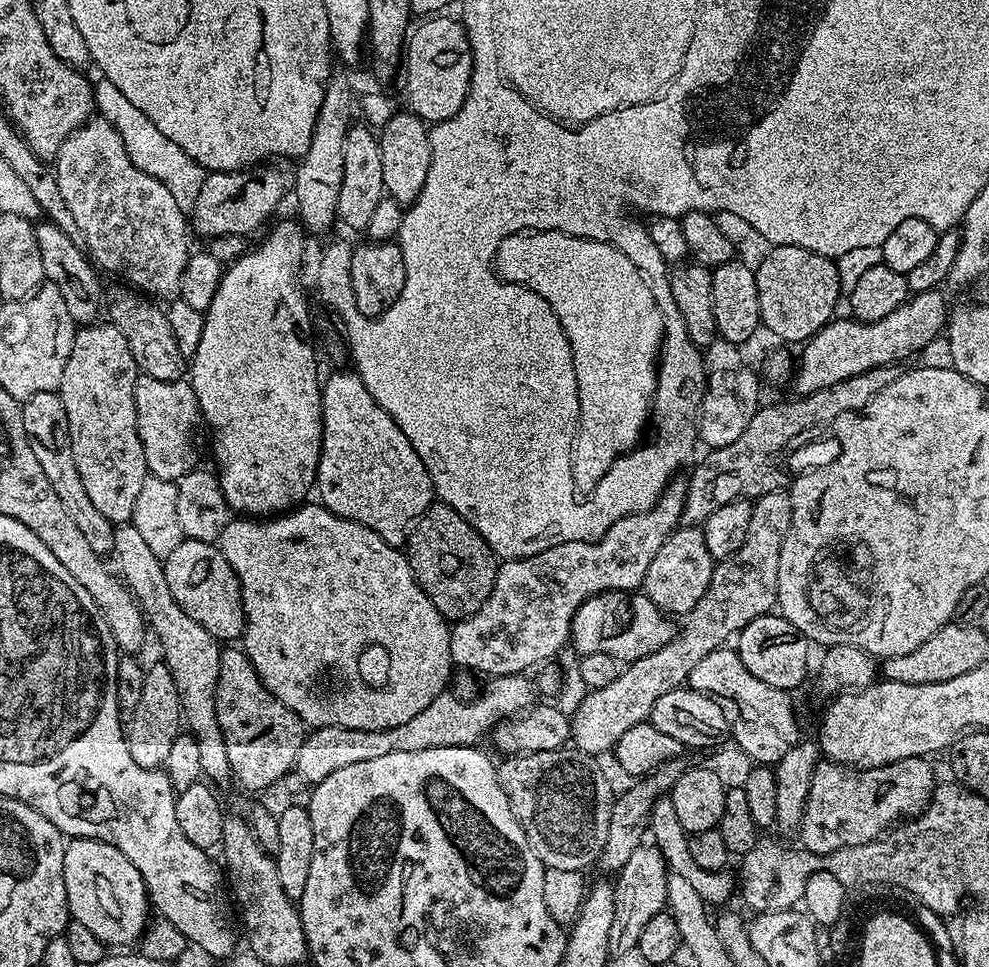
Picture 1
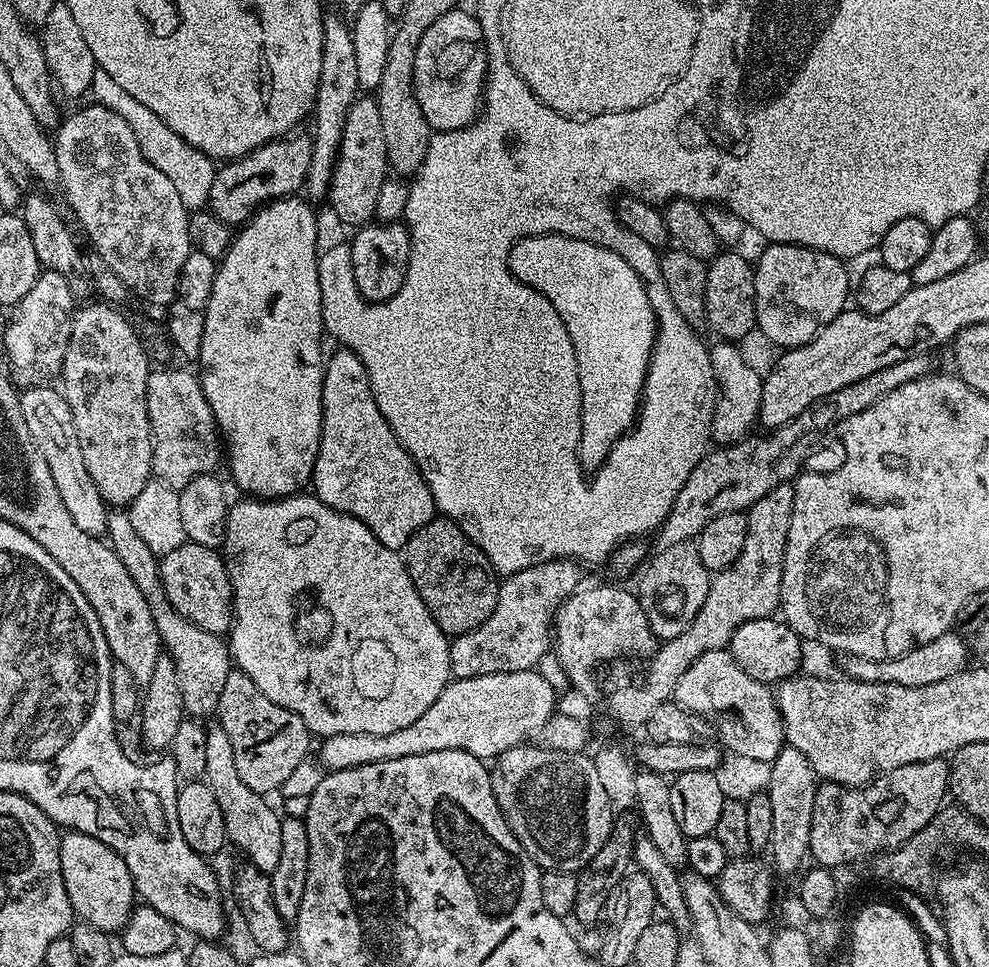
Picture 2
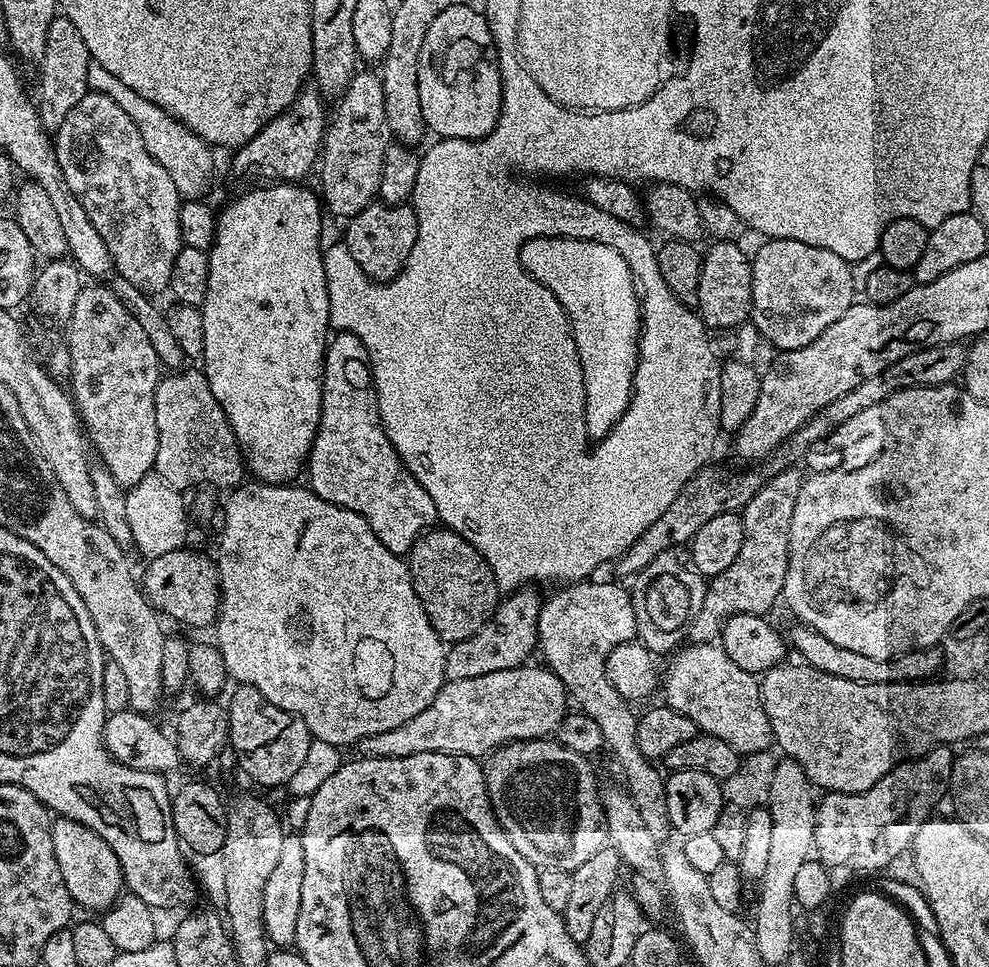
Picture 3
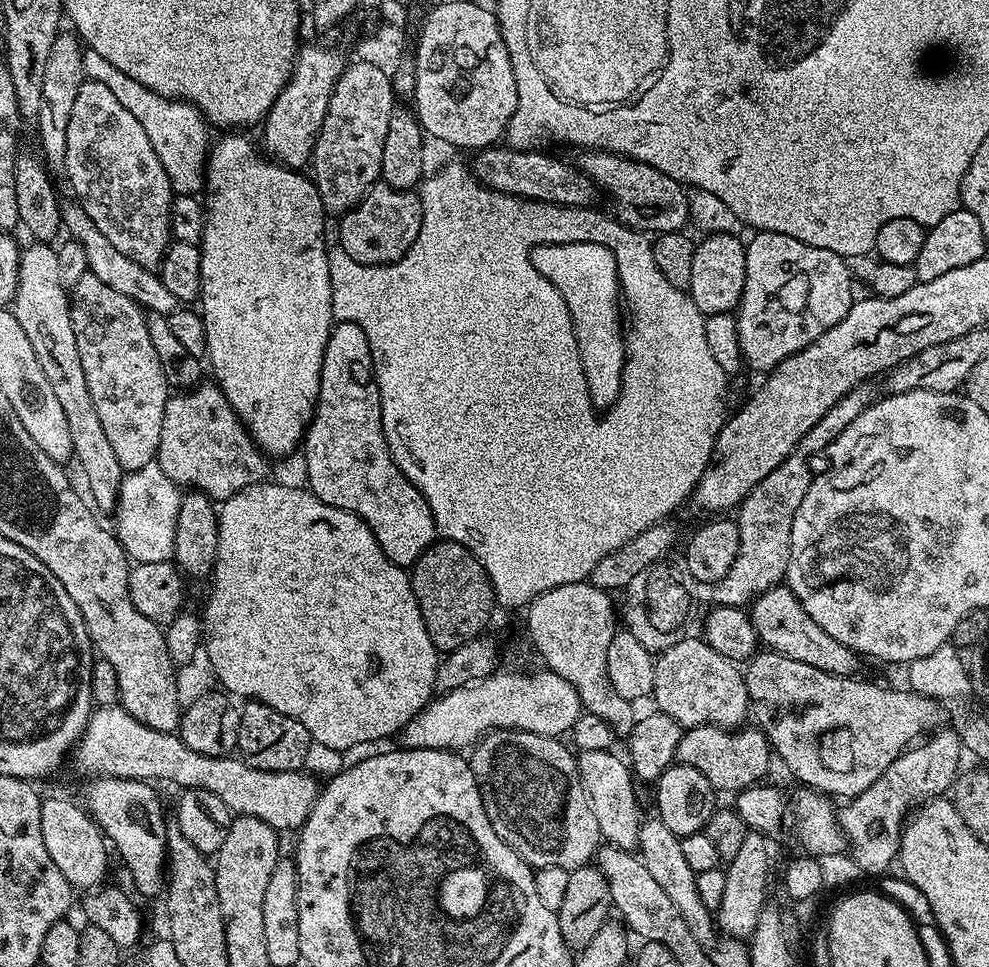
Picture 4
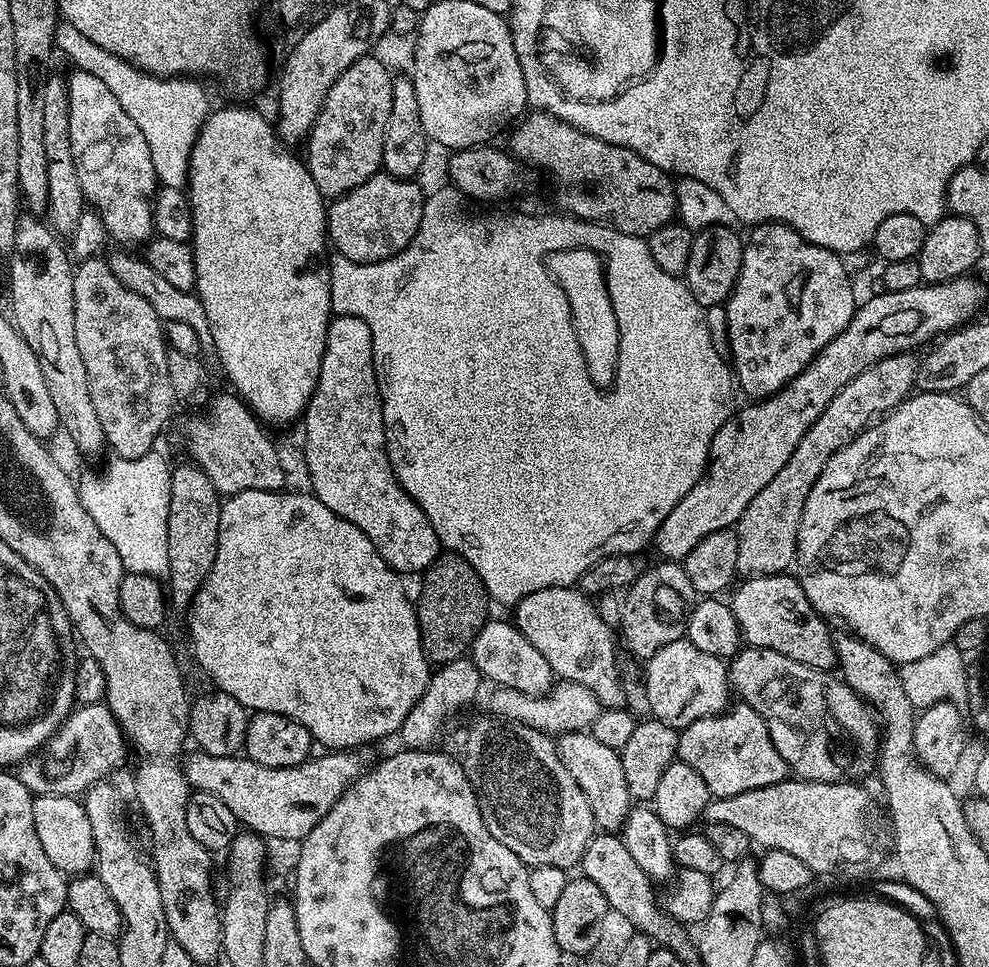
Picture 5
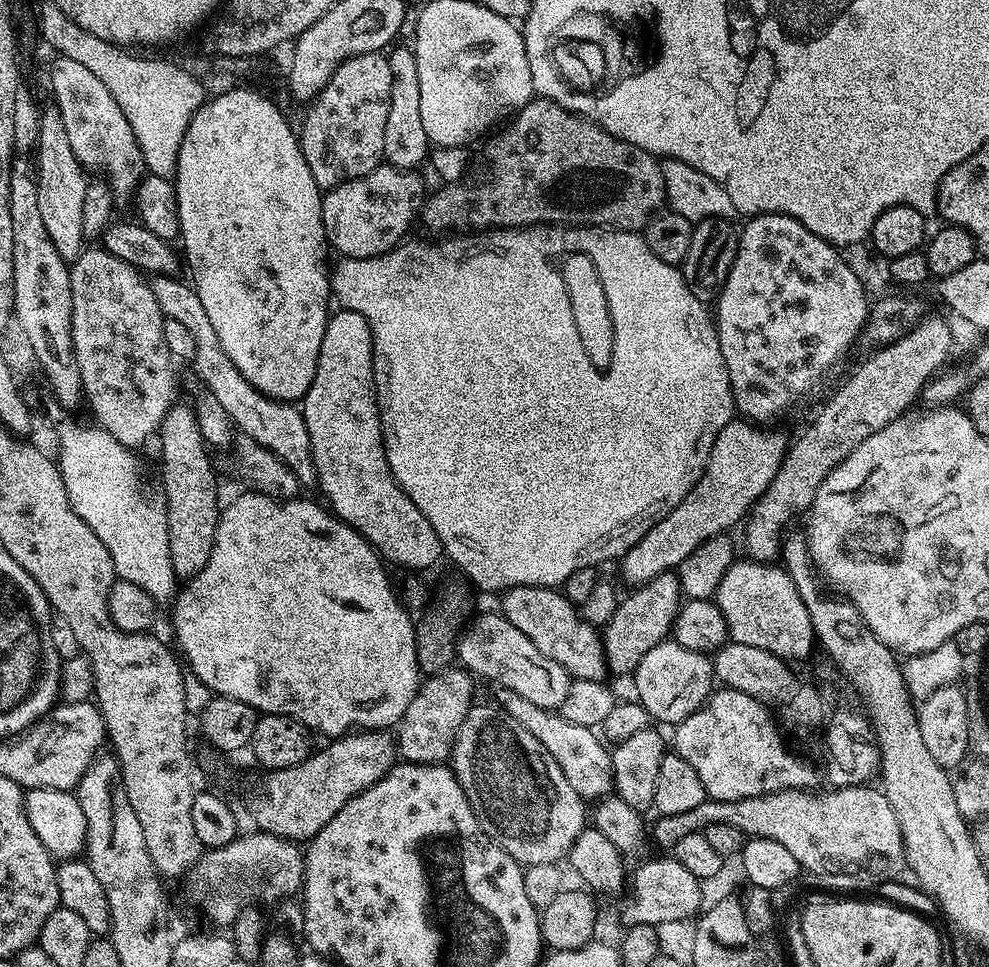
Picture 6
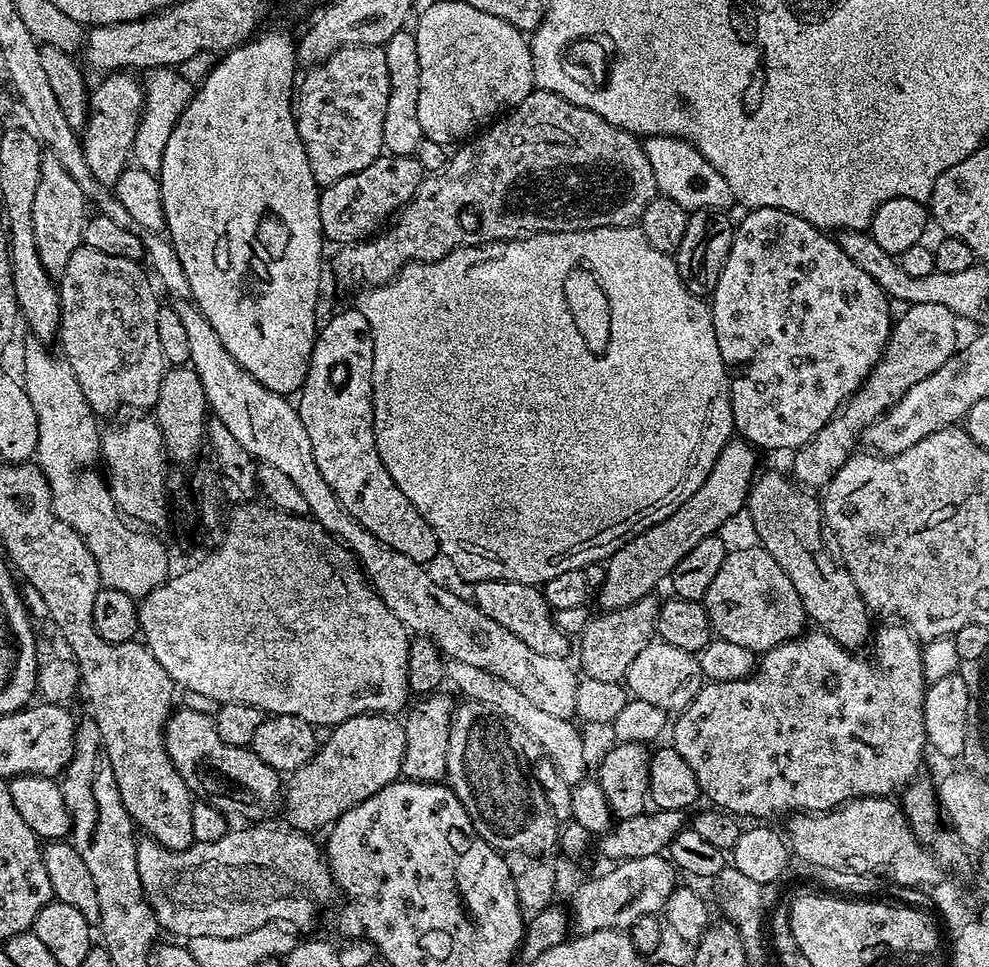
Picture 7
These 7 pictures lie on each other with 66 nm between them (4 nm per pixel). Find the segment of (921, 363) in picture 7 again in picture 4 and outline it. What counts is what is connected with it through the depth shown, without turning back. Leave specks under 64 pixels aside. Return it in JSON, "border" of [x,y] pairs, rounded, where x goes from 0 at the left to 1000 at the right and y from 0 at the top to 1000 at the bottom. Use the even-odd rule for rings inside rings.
{"border":[[[878,399],[856,405],[810,453],[804,469],[795,473],[786,484],[779,486],[779,490],[775,490],[775,494],[770,494],[770,498],[766,498],[766,503],[762,503],[762,507],[758,507],[746,526],[748,534],[745,533],[742,538],[749,553],[746,573],[734,598],[719,605],[721,626],[736,625],[740,629],[752,629],[796,597],[803,532],[807,532],[807,523],[811,523],[811,515],[815,515],[815,507],[821,501],[822,488],[817,481],[817,473],[836,465],[847,449],[851,449],[851,445],[855,445],[855,441],[859,441],[859,436],[863,436],[863,432],[868,432],[868,428],[872,428],[872,424],[876,424],[883,414],[884,408]]]}

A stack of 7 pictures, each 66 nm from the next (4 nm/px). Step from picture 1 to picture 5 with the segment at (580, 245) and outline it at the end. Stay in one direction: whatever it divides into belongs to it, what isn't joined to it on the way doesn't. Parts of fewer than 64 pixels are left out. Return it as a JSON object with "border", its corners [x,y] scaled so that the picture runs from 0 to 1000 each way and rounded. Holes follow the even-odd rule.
{"border":[[[581,256],[558,260],[552,272],[554,282],[562,289],[564,296],[568,296],[572,312],[576,312],[580,341],[584,345],[584,358],[588,358],[593,383],[597,383],[597,391],[604,401],[614,402],[623,393],[629,335],[623,332],[623,319],[619,315],[621,306],[615,301],[611,286],[611,270],[606,263],[595,256]]]}

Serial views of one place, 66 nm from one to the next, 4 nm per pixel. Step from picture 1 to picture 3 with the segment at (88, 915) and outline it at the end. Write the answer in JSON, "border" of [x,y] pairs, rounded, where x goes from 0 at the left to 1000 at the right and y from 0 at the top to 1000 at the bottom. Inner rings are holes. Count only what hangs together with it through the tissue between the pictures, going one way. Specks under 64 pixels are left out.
{"border":[[[57,846],[52,849],[51,855],[55,887],[59,887],[59,900],[63,900],[63,912],[67,912],[67,920],[71,920],[74,936],[81,938],[82,935],[85,939],[94,939],[97,945],[104,944],[126,917],[125,905],[115,879],[104,867],[95,862],[95,858],[83,854],[83,850]]]}

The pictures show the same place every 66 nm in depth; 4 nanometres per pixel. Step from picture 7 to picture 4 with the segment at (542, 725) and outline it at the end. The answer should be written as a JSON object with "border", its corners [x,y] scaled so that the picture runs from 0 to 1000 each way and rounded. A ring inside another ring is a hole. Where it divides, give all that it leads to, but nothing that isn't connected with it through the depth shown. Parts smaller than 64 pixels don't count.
{"border":[[[617,776],[590,777],[583,781],[583,790],[585,792],[586,807],[589,809],[589,815],[595,820],[598,837],[601,838],[601,846],[605,849],[608,866],[618,875],[623,875],[638,881],[642,880],[646,876],[649,843],[647,844],[645,825],[641,817],[643,809],[634,787],[628,781],[627,783],[621,781],[621,778]]]}

